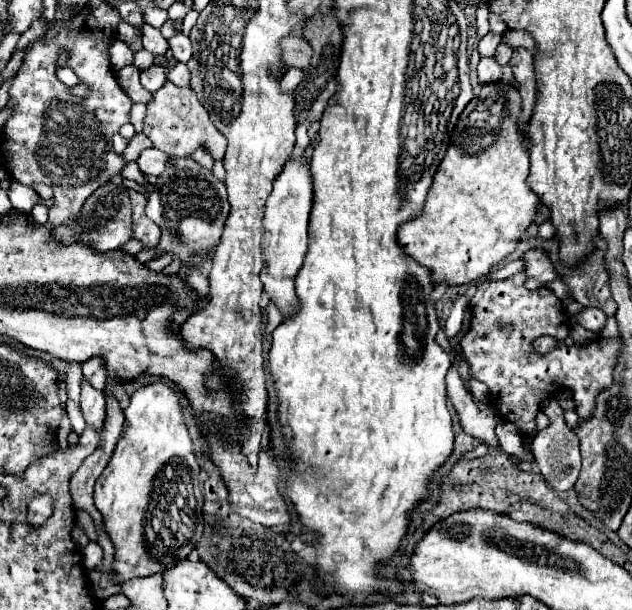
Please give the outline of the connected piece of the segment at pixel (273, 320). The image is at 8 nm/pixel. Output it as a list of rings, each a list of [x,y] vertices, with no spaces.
[[[269,303],[269,307],[267,307],[267,327],[265,327],[265,331],[271,333],[281,321],[283,321],[283,315],[281,315],[279,307],[277,307],[275,303]]]

